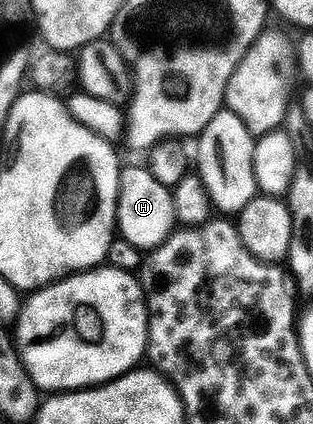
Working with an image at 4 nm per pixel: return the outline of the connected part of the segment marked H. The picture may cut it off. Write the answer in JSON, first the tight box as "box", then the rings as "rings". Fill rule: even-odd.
{"box":[117,164,178,251],"rings":[[[144,164],[122,168],[117,204],[117,232],[120,240],[142,251],[157,249],[178,228],[173,189],[159,183]]]}

